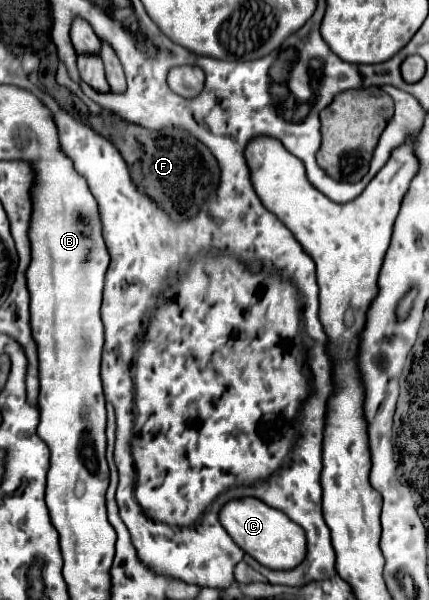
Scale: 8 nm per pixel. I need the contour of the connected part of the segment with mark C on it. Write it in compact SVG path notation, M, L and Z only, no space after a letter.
M246 496L246 498L236 498L224 504L220 512L220 524L226 528L230 538L252 558L256 558L262 566L274 568L274 570L288 570L294 568L302 562L306 554L306 536L304 530L294 524L290 518L284 516L284 512L278 512L262 500Z

